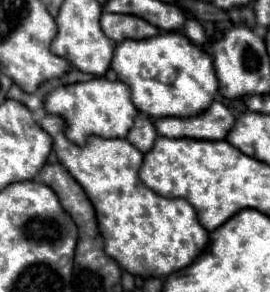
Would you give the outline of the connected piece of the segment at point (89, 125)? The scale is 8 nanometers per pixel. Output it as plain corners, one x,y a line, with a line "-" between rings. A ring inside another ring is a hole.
92,78
82,84
56,88
46,98
46,112
58,114
68,122
66,136
76,144
84,144
88,134
102,138
126,138
138,114
136,106
130,100
130,88
120,80
110,82
106,78

